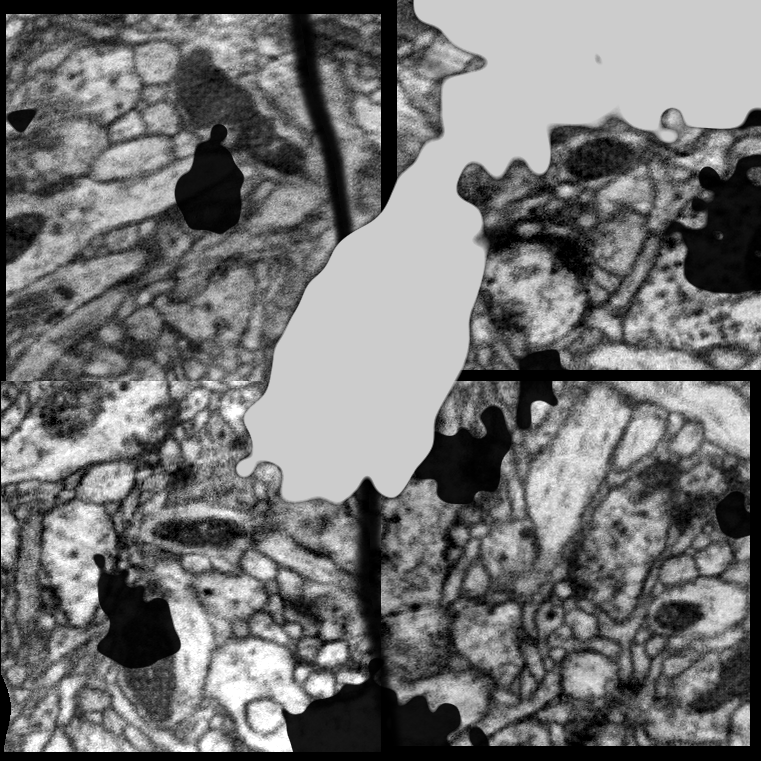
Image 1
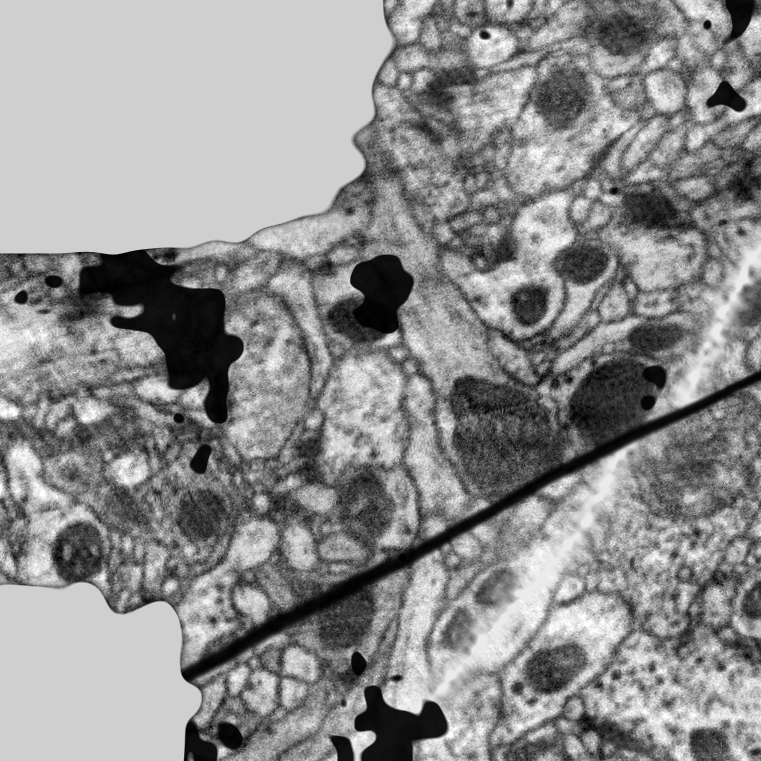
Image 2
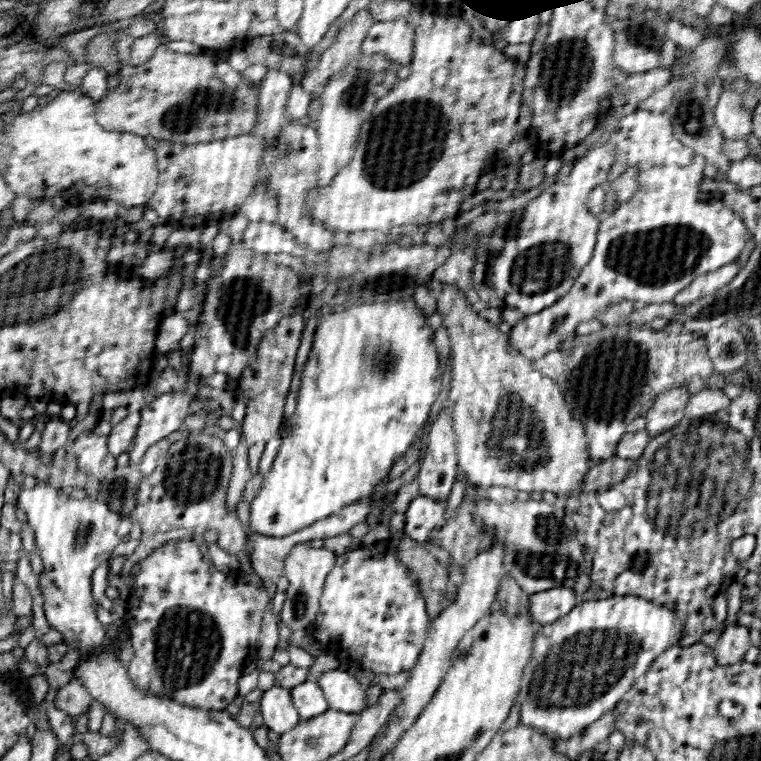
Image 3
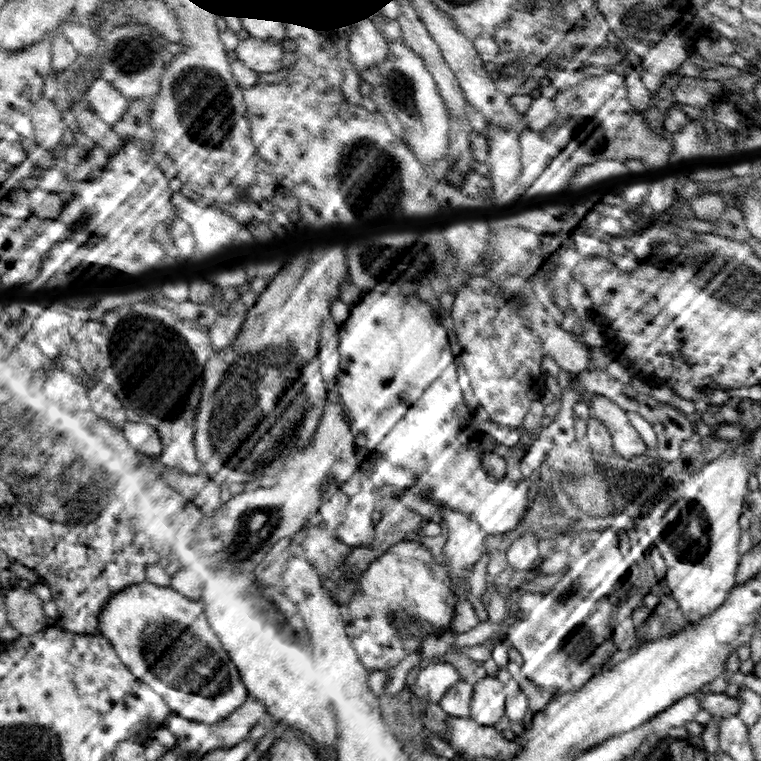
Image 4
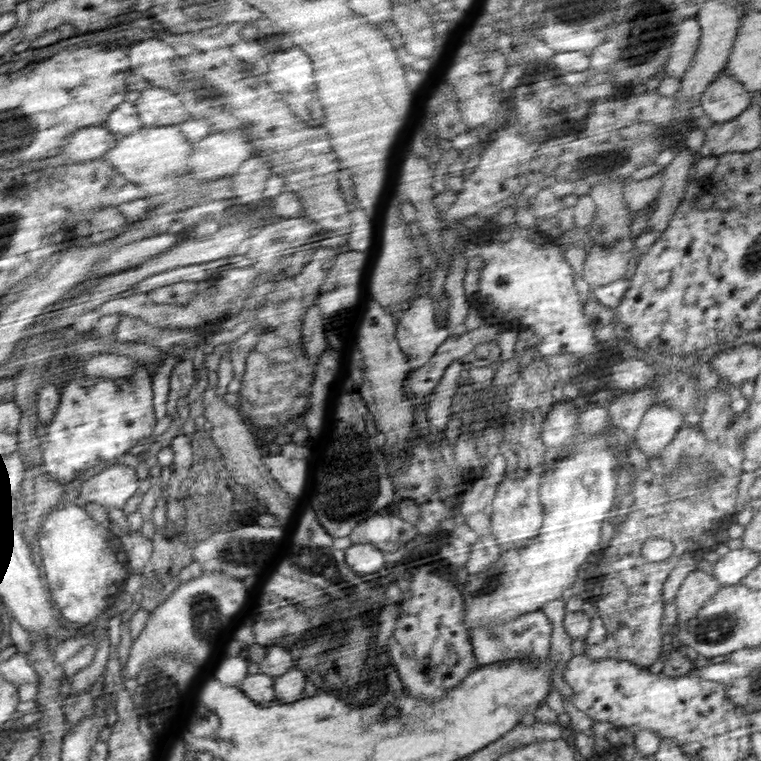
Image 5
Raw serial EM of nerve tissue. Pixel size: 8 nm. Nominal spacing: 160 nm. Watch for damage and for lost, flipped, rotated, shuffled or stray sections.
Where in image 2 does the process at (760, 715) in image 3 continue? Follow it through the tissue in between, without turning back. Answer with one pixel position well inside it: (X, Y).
(711, 706)

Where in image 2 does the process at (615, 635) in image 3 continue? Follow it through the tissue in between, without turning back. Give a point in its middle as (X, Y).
(581, 640)

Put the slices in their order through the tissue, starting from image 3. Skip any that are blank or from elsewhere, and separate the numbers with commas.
3, 4, 2, 5, 1

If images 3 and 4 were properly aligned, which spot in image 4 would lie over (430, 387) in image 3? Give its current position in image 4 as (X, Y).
(332, 371)

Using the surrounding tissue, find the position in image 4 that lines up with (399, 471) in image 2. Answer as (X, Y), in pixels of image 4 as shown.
(366, 439)

